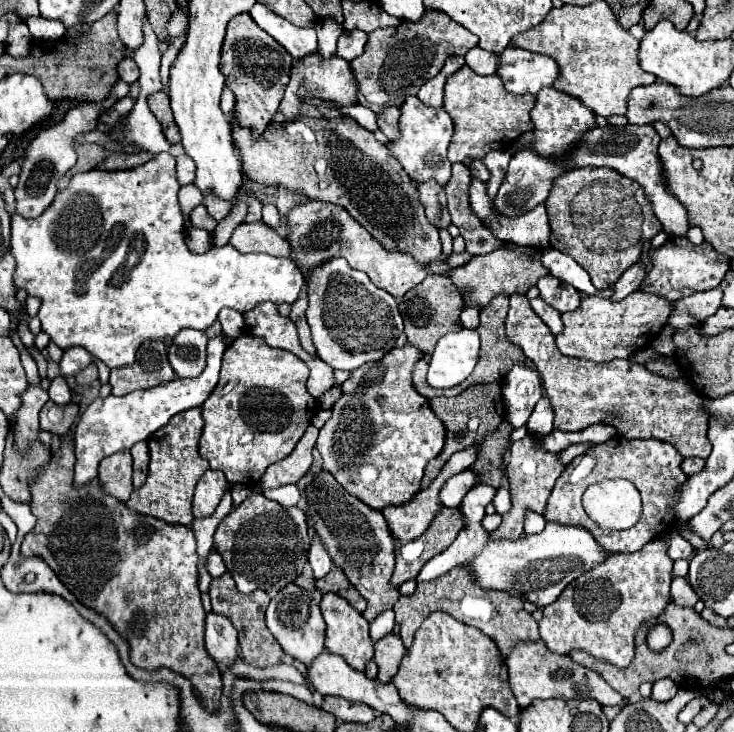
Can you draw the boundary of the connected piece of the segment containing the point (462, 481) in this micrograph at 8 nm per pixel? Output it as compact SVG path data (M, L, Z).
M466 469L466 471L450 477L444 483L444 487L440 491L440 501L446 507L458 507L460 501L462 501L462 497L468 493L468 489L474 487L474 485L478 485L478 483L480 483L478 473L474 473L472 469Z

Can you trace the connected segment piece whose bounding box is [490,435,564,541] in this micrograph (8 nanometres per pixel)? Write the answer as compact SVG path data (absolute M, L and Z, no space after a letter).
M528 435L520 441L514 441L510 447L510 455L506 459L506 479L508 479L510 497L512 497L512 509L510 509L510 513L502 515L500 527L496 531L492 531L490 537L492 539L508 539L508 541L516 541L516 537L522 537L526 513L528 511L532 511L532 513L546 511L546 501L548 501L550 491L562 471L564 471L564 465L560 463L558 455L538 449L536 437Z

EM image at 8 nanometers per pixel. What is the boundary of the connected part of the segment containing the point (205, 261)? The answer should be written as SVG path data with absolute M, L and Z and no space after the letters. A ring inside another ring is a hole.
M160 153L154 159L150 159L146 165L138 165L134 169L126 169L126 171L92 169L92 171L74 175L72 183L62 193L56 195L52 205L38 219L24 219L18 213L12 213L12 255L16 257L14 283L16 283L16 287L24 287L28 291L28 295L38 297L42 301L42 307L38 311L38 317L42 321L42 331L48 333L48 337L60 349L80 345L90 355L94 355L96 359L106 363L110 369L124 367L124 365L134 363L136 351L144 341L160 341L160 339L168 341L168 339L174 339L186 327L206 331L216 321L216 315L220 313L222 307L232 307L240 313L246 313L248 309L254 309L262 301L292 305L298 299L298 295L304 287L304 275L290 257L282 259L282 257L260 255L260 253L242 255L232 245L226 245L224 249L210 249L208 253L201 255L191 253L184 241L184 217L182 217L180 205L178 205L178 189L180 189L180 183L176 181L176 159L170 153Z

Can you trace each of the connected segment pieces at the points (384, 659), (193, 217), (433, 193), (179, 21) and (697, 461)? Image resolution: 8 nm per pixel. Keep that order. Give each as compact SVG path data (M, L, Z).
M390 633L384 639L380 639L374 645L374 649L376 649L374 661L378 665L378 677L376 677L376 681L378 683L390 683L392 677L398 673L400 661L402 661L402 657L406 653L406 649L402 645L402 639L400 639L400 635Z
M198 205L192 213L190 213L190 221L194 227L200 227L200 229L206 229L206 231L212 231L216 227L216 221L208 215L206 207L204 205Z
M426 181L426 183L416 183L418 193L420 193L420 201L426 209L426 217L428 221L442 229L450 225L450 213L446 209L446 193L444 187L438 185L436 181Z
M180 7L178 9L178 13L174 13L174 17L170 19L170 25L166 27L168 29L168 33L170 33L170 41L172 39L176 39L178 35L182 35L184 31L186 31L186 27L188 27L188 15L184 13L184 9Z
M690 457L690 459L684 459L682 471L684 471L686 475L694 475L694 473L700 473L700 471L704 469L704 465L706 465L704 459L700 459L700 457Z

